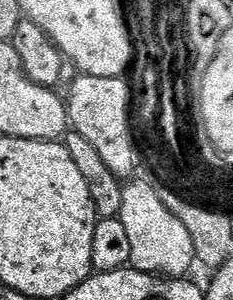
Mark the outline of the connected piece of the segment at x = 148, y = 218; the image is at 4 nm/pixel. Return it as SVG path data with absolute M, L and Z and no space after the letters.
M151 182L127 184L122 193L122 209L119 219L126 225L130 236L131 266L137 271L147 271L157 277L184 277L189 273L192 263L197 262L194 241L186 233L186 225L162 205L158 193L154 193Z

